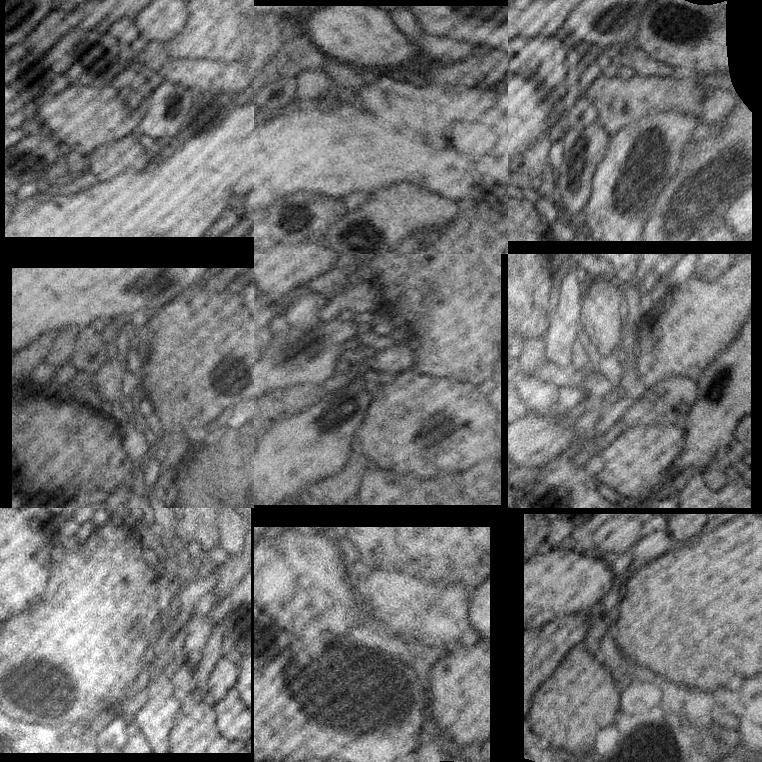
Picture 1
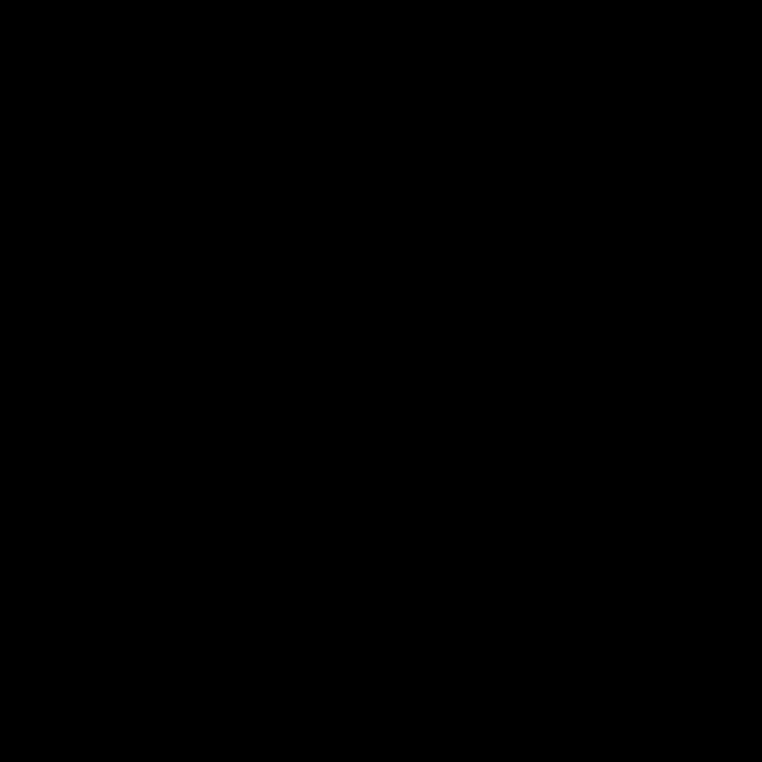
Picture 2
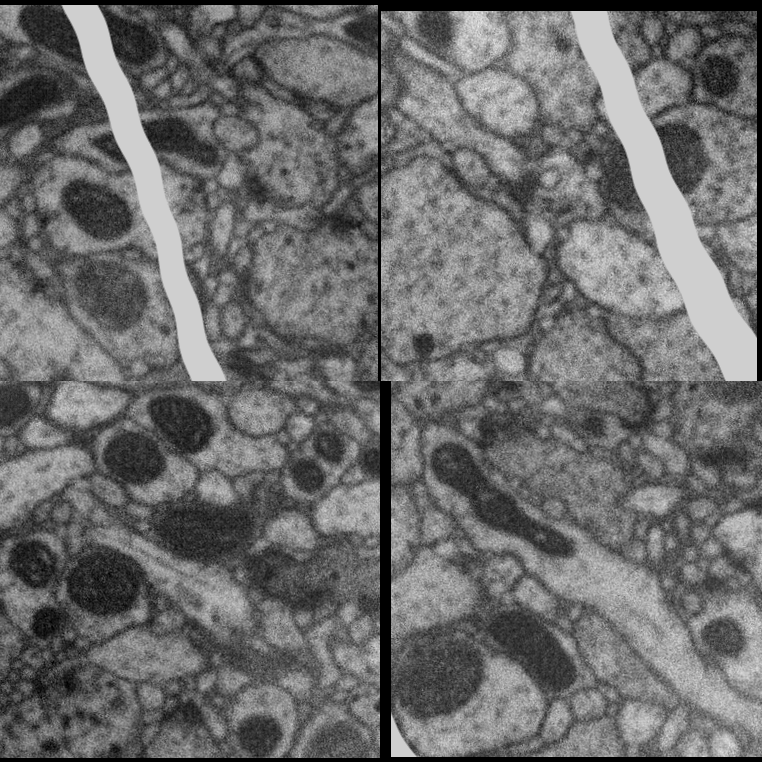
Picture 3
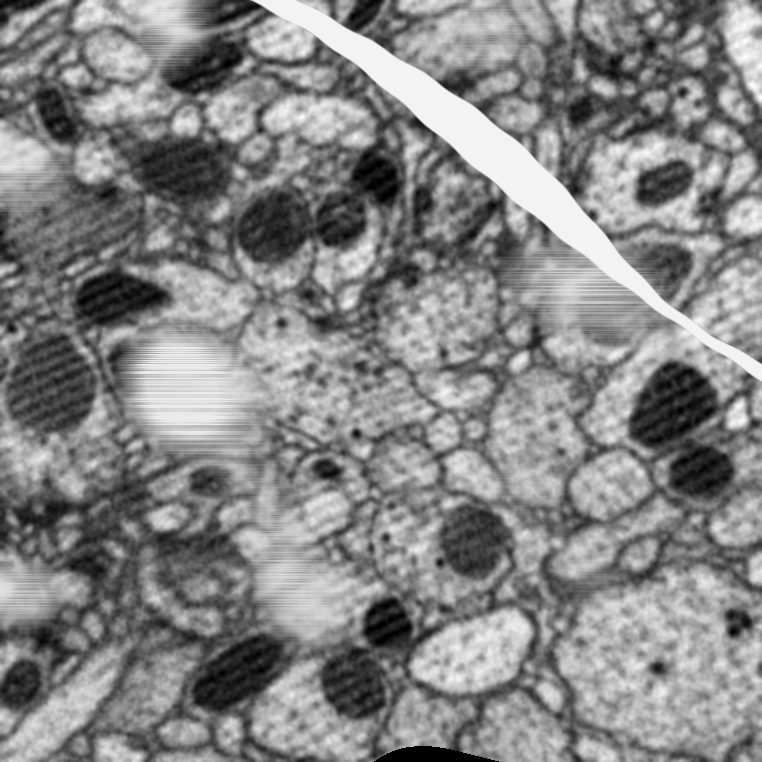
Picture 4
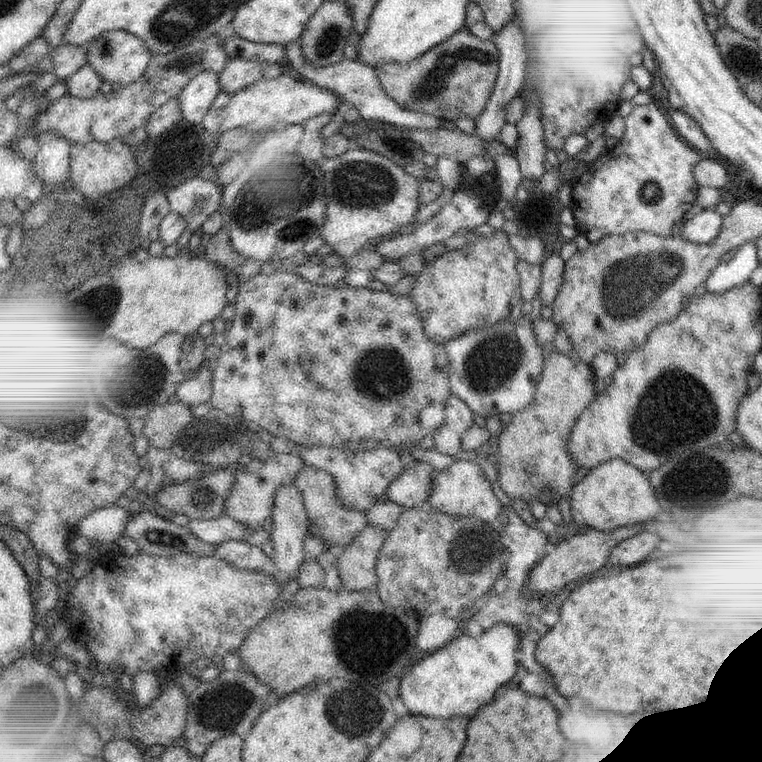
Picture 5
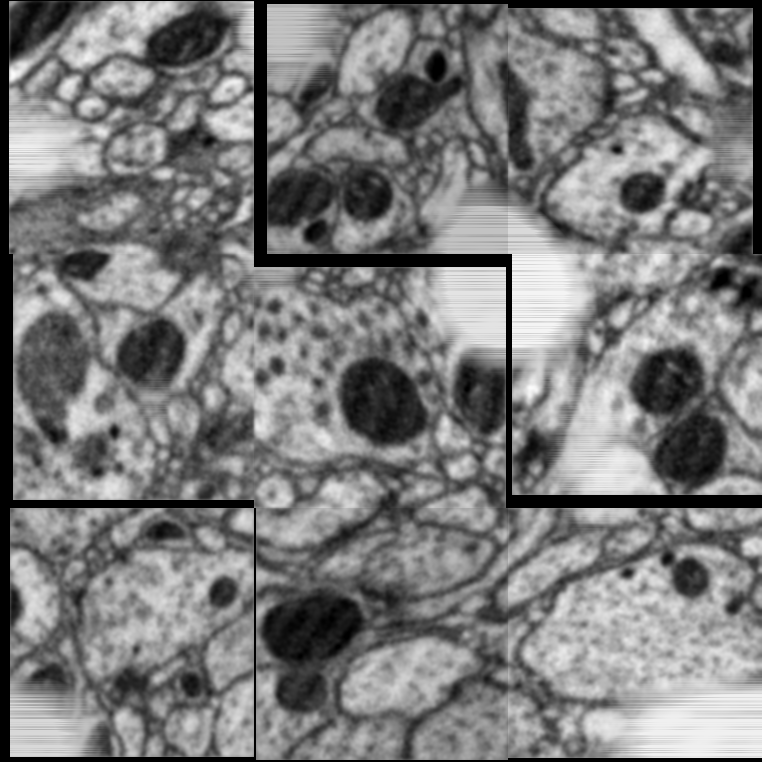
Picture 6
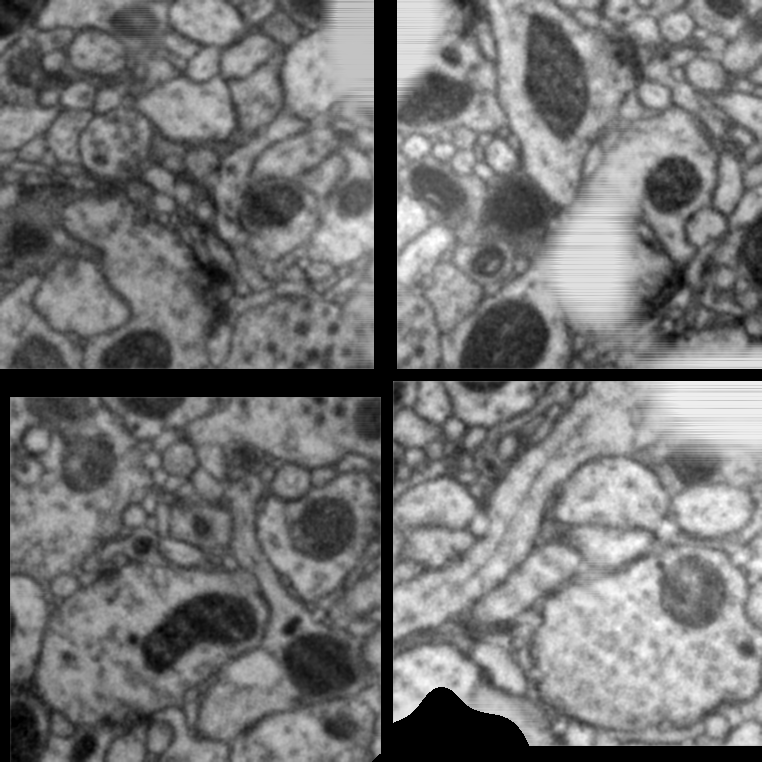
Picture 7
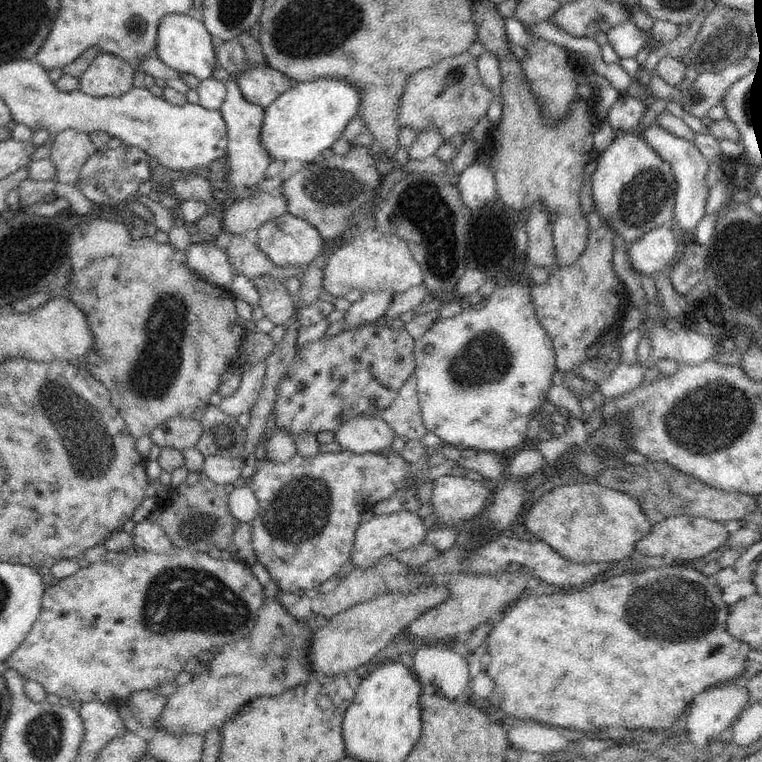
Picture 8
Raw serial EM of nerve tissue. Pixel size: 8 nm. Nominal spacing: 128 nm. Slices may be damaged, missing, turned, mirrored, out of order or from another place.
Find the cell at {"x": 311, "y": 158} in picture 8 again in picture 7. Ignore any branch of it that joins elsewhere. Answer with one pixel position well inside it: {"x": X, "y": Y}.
{"x": 325, "y": 67}

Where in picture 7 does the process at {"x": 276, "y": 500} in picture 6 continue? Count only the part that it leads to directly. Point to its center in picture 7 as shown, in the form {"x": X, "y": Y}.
{"x": 291, "y": 482}

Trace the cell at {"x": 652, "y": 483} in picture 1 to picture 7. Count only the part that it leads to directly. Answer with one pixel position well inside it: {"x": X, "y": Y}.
{"x": 618, "y": 494}

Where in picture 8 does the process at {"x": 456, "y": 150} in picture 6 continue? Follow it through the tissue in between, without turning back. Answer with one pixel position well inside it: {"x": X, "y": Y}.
{"x": 375, "y": 305}

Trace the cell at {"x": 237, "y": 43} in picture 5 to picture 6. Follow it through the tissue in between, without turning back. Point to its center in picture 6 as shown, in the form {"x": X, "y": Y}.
{"x": 236, "y": 62}

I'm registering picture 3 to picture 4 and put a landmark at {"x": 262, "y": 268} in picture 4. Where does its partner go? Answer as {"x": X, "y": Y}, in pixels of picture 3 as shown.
{"x": 121, "y": 621}

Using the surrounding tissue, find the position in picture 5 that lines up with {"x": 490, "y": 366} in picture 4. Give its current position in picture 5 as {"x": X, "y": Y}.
{"x": 522, "y": 342}

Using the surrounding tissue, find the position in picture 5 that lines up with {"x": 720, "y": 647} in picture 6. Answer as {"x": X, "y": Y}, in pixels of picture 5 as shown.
{"x": 703, "y": 663}

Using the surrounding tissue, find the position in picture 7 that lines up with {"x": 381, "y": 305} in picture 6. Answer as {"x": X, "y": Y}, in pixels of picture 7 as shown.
{"x": 402, "y": 295}

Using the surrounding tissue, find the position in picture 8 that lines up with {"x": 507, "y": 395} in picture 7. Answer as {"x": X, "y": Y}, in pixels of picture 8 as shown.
{"x": 489, "y": 412}

